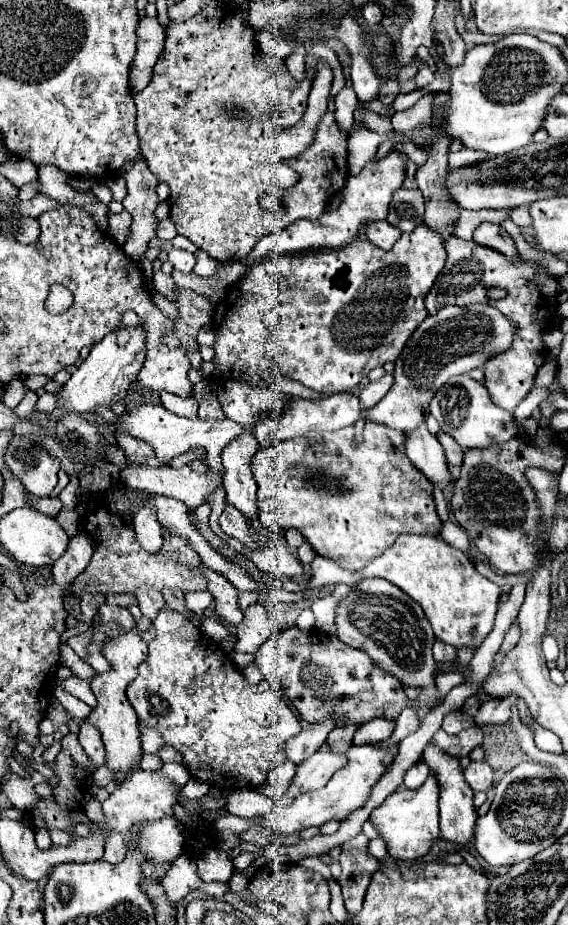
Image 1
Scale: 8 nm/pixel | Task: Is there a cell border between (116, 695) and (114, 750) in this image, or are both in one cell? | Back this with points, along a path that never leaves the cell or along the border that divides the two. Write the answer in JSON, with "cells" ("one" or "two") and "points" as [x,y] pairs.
{"cells":"one","points":[[116,723]]}

